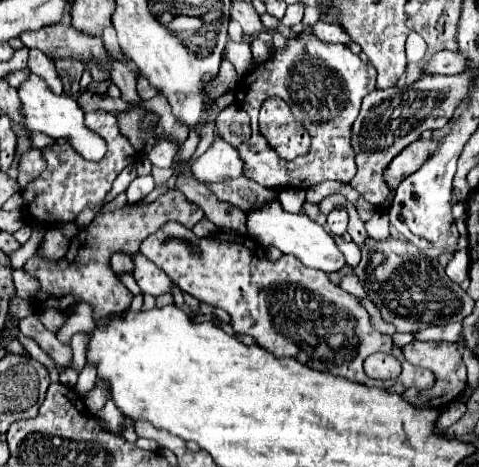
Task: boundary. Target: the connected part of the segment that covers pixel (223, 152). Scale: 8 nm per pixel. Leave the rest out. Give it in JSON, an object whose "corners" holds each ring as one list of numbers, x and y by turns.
{"corners":[[216,139,208,151,192,163,192,173,198,181,228,181,244,175,244,161,238,151,224,139]]}

